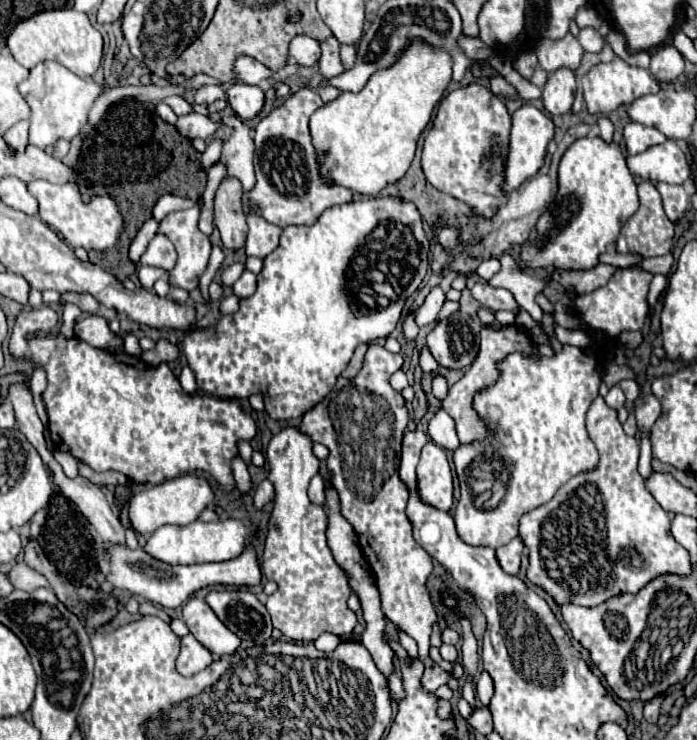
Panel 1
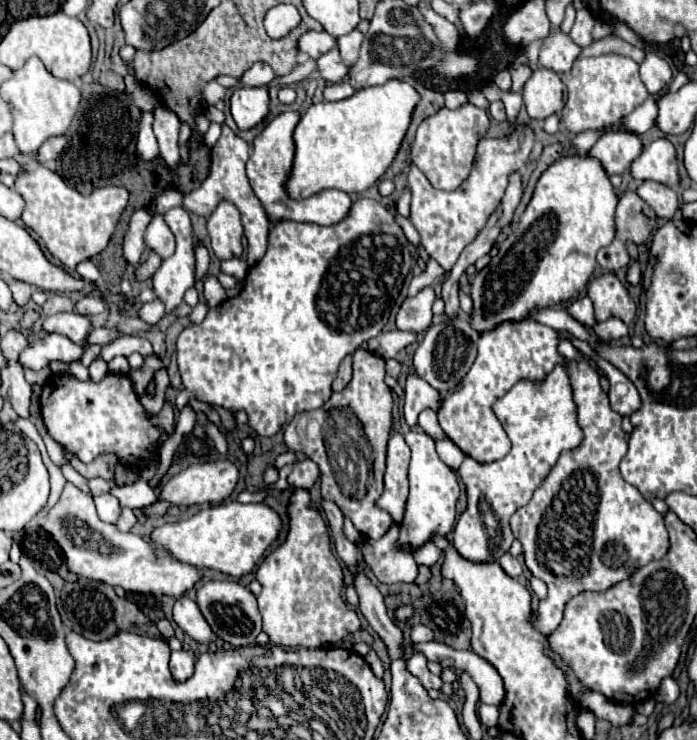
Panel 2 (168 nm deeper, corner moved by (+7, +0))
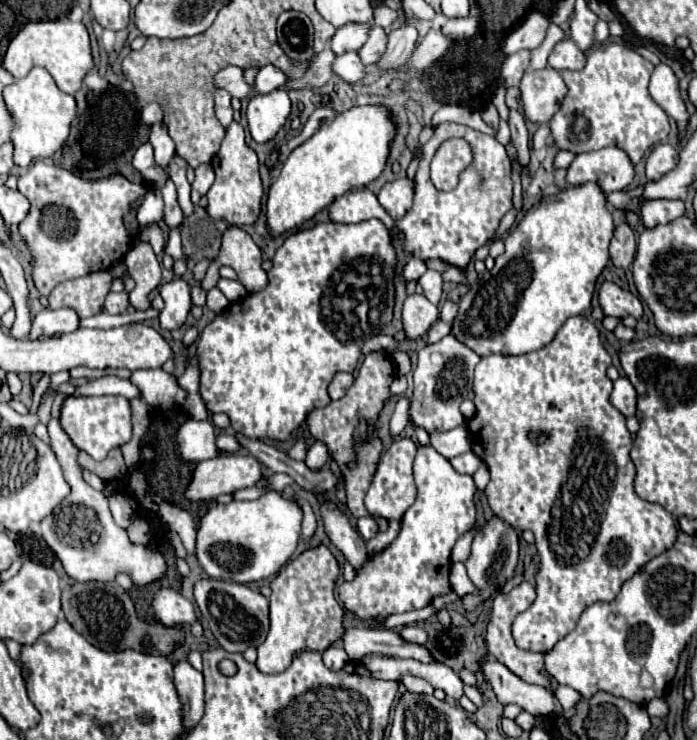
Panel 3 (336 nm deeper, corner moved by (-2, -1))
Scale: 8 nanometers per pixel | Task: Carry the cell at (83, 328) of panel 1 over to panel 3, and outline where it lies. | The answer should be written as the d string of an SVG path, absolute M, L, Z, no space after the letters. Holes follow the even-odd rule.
M42 308L32 320L32 328L30 328L28 338L30 340L38 340L42 336L50 338L50 336L56 336L56 334L72 332L78 326L80 326L80 318L74 310L68 310L68 308L60 308L60 310Z

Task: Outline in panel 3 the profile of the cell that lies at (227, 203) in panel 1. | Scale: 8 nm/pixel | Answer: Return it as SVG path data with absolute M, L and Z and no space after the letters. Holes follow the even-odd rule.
M232 226L224 232L218 260L209 266L201 282L201 287L204 290L209 291L217 285L220 277L219 270L222 266L230 266L236 270L238 282L244 284L248 294L260 292L268 284L266 272L262 270L260 248L238 226Z

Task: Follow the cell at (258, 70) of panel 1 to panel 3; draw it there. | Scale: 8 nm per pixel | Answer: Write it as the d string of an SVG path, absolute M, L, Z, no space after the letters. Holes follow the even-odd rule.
M268 64L268 66L260 68L260 72L258 72L258 76L256 76L256 82L254 82L254 88L256 88L260 94L268 94L268 92L272 92L272 90L276 90L276 88L282 88L286 82L288 82L286 74L284 74L280 68Z

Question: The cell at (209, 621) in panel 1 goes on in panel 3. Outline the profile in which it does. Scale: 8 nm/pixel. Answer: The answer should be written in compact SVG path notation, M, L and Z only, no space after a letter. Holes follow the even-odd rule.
M160 588L154 594L152 612L164 626L186 626L196 622L192 602L174 588Z

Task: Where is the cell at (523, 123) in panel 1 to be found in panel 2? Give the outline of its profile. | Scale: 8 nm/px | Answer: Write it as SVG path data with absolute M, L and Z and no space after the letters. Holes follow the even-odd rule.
M515 125L507 135L501 137L485 137L477 145L475 165L471 169L469 179L455 189L453 193L435 193L433 185L415 165L411 165L407 177L411 187L411 223L419 231L421 247L433 257L445 271L451 271L461 251L479 235L485 227L489 215L499 207L503 193L509 185L509 175L519 171L533 149L535 135L529 125ZM451 251L451 253L449 253Z

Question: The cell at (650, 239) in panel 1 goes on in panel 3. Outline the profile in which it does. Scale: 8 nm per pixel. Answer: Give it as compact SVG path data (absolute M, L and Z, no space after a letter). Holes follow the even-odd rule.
M622 222L616 230L614 230L614 238L610 242L610 258L614 262L614 266L626 268L632 264L634 260L634 252L636 252L636 238L632 228Z

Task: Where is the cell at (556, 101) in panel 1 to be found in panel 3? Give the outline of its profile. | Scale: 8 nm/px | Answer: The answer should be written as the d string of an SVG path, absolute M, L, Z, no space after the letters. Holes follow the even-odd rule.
M528 70L520 82L524 116L536 124L548 122L552 114L556 114L556 106L560 106L560 98L564 98L566 92L568 90L558 70Z

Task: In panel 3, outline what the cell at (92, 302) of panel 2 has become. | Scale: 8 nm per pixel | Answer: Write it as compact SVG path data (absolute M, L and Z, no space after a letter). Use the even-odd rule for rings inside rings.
M122 290L122 292L110 292L108 296L106 296L106 302L104 302L104 310L108 312L108 314L122 314L122 312L126 312L126 308L128 308L128 292L126 290Z

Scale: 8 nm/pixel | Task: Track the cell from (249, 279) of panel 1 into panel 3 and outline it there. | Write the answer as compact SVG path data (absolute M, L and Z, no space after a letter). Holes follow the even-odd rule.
M220 278L218 280L218 288L220 288L220 292L230 300L230 302L238 302L238 300L242 300L248 292L244 290L244 286L240 284L240 282L236 282L236 280L226 280L226 278Z

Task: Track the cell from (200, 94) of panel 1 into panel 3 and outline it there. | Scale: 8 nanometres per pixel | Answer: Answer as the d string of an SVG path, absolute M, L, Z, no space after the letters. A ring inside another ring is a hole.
M228 66L216 74L216 86L228 90L234 98L246 98L252 90L250 84L244 82L244 70L236 66Z

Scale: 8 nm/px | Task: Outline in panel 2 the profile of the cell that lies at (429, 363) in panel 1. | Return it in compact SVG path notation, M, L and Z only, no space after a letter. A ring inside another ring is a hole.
M417 373L407 375L407 385L405 385L405 421L409 427L417 423L417 415L425 409L437 409L439 407L439 393Z

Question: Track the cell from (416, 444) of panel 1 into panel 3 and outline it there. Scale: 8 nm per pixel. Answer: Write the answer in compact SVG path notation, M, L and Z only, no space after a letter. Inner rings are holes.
M398 438L392 442L392 446L384 452L380 458L376 472L372 476L372 484L368 488L368 494L364 498L366 510L374 518L386 518L386 520L400 520L402 514L414 504L416 500L416 484L412 476L412 462L416 456L416 444L406 438Z

